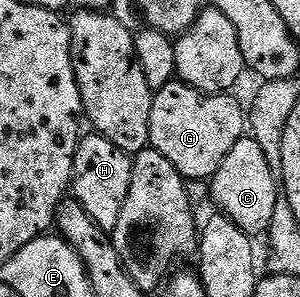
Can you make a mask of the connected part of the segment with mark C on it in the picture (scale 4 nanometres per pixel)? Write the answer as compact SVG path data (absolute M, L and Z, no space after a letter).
M252 136L241 138L239 144L231 148L227 160L219 164L219 172L213 174L208 186L209 194L217 205L216 209L239 224L245 234L258 236L257 234L264 235L268 231L271 216L275 216L279 180L271 172L271 164L267 164L263 148L259 148Z

